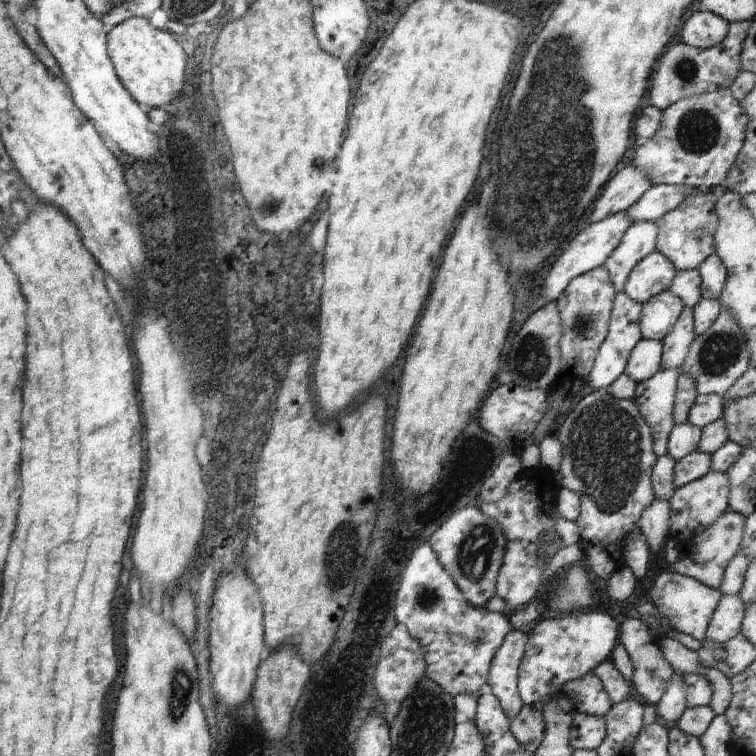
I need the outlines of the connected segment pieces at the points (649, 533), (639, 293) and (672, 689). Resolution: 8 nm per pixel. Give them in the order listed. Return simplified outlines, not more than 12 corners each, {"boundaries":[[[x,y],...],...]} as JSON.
{"boundaries":[[[656,498],[638,518],[648,552],[670,536],[670,503]],[[656,250],[632,268],[623,292],[644,304],[668,290],[674,264]],[[674,671],[655,705],[658,719],[678,723],[686,709],[684,675]]]}

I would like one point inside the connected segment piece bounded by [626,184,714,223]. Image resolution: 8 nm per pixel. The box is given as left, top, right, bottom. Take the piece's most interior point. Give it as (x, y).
(660, 199)

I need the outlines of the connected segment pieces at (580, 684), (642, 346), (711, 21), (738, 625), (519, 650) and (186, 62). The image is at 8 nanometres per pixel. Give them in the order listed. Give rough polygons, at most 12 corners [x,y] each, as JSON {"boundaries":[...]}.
{"boundaries":[[[593,672],[564,683],[578,713],[602,718],[613,705]],[[643,338],[624,374],[641,383],[661,369],[662,341]],[[694,12],[680,36],[692,48],[720,44],[730,23]],[[722,595],[706,639],[723,643],[741,634],[744,602]],[[508,632],[487,682],[509,719],[522,710],[517,674],[528,635]],[[132,17],[107,34],[124,88],[149,110],[188,90],[170,31]]]}

